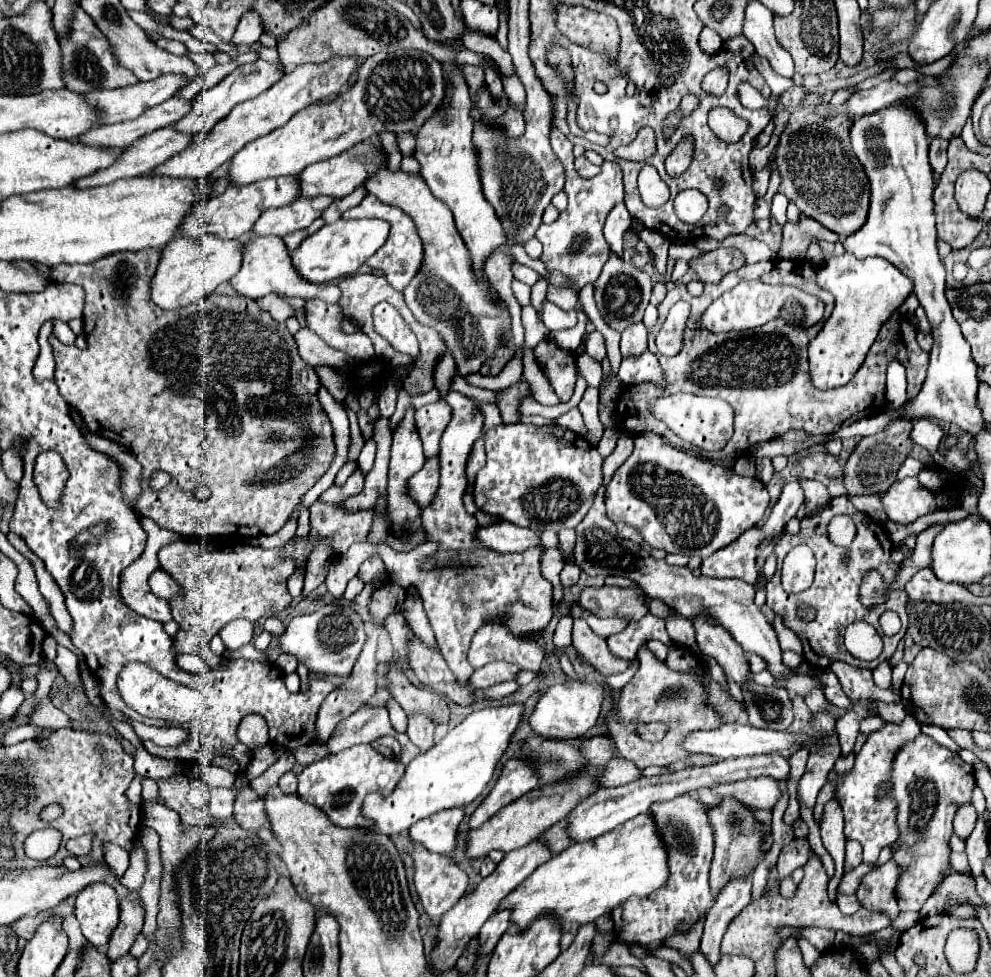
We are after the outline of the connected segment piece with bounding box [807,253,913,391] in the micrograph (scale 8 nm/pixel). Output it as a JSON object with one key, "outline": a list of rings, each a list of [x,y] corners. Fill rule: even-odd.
{"outline":[[[853,253],[831,257],[817,269],[817,285],[835,297],[835,309],[815,339],[809,341],[809,373],[817,389],[837,389],[853,379],[865,361],[881,325],[911,293],[913,283],[887,259],[855,259]]]}

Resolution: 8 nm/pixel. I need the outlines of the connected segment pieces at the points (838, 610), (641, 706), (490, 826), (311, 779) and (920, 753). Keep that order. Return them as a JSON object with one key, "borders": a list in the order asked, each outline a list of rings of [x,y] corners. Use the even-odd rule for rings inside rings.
{"borders":[[[[835,497],[831,499],[823,509],[819,509],[815,515],[809,515],[809,517],[803,517],[801,519],[801,531],[797,535],[791,535],[791,541],[789,541],[789,533],[781,535],[779,543],[775,545],[775,553],[779,557],[779,565],[781,565],[781,549],[789,549],[789,547],[795,547],[795,545],[809,545],[815,553],[815,559],[817,559],[817,571],[815,571],[815,581],[811,585],[811,589],[803,591],[803,593],[787,593],[783,591],[781,587],[781,573],[779,573],[779,567],[777,567],[777,573],[775,577],[767,583],[767,605],[783,617],[785,625],[795,631],[795,635],[801,639],[803,643],[803,657],[809,665],[813,665],[813,669],[825,669],[829,667],[831,663],[835,661],[845,661],[853,667],[865,667],[865,669],[875,669],[881,661],[887,661],[893,651],[897,649],[899,641],[903,639],[905,631],[907,631],[907,613],[905,613],[905,603],[907,603],[907,593],[905,589],[897,589],[892,591],[888,589],[888,586],[895,581],[897,573],[899,573],[899,563],[895,563],[891,559],[891,549],[893,549],[893,543],[889,539],[889,535],[885,533],[883,525],[873,521],[869,515],[857,511],[845,497]],[[837,513],[845,513],[845,515],[851,515],[855,525],[857,525],[857,537],[855,541],[849,545],[849,547],[835,547],[829,539],[827,539],[827,523],[833,515]],[[869,569],[877,569],[879,573],[883,573],[885,577],[885,585],[887,585],[887,591],[885,594],[885,605],[881,605],[881,609],[873,609],[873,613],[865,613],[865,621],[871,623],[879,635],[883,637],[883,653],[881,657],[877,657],[875,661],[871,663],[863,663],[855,657],[849,655],[849,651],[845,649],[843,645],[843,633],[847,629],[849,623],[853,621],[859,621],[857,617],[861,617],[861,603],[857,601],[857,593],[859,593],[859,585],[861,585],[861,577],[869,571]],[[799,605],[811,605],[817,609],[817,619],[807,623],[807,621],[801,621],[797,617],[797,607]],[[893,610],[897,612],[897,615],[901,617],[903,621],[903,627],[901,631],[895,635],[895,637],[885,637],[881,627],[879,627],[879,617],[883,611]]],[[[645,645],[639,649],[637,657],[641,661],[641,667],[637,675],[631,679],[631,683],[621,689],[619,703],[609,717],[609,729],[615,739],[615,745],[621,757],[633,761],[635,765],[639,765],[639,769],[647,765],[663,765],[663,763],[685,759],[689,757],[689,753],[681,753],[681,741],[691,731],[697,729],[709,731],[721,727],[721,719],[711,705],[705,705],[705,709],[697,709],[697,697],[701,697],[701,693],[697,693],[697,685],[693,685],[689,677],[681,677],[681,673],[673,673],[665,669],[665,663],[657,661]],[[651,721],[661,721],[669,725],[669,731],[659,743],[641,741],[641,737],[637,737],[635,733],[637,723],[651,723]]],[[[607,737],[585,739],[581,743],[581,753],[587,759],[587,769],[579,777],[575,777],[575,779],[571,779],[567,783],[561,783],[561,785],[553,785],[553,787],[549,785],[549,787],[543,787],[539,791],[531,791],[525,797],[521,797],[521,799],[509,803],[507,807],[503,807],[497,815],[493,815],[489,821],[485,821],[479,829],[469,831],[465,857],[473,861],[473,859],[487,857],[487,853],[493,851],[493,849],[509,853],[513,849],[529,845],[531,841],[541,837],[551,825],[565,819],[569,809],[573,809],[573,805],[577,805],[577,801],[583,801],[585,795],[599,789],[597,777],[599,777],[603,765],[607,765],[607,761],[613,757],[613,741],[607,739]]],[[[355,745],[353,749],[341,751],[337,755],[329,755],[323,761],[307,765],[299,775],[299,797],[317,809],[325,811],[327,819],[345,829],[365,827],[361,821],[361,801],[369,793],[389,793],[393,785],[401,779],[405,765],[401,761],[391,761],[373,751],[371,745]]],[[[921,733],[897,753],[891,783],[889,793],[899,803],[897,825],[901,829],[901,841],[895,843],[895,861],[905,867],[905,873],[897,885],[897,901],[901,911],[919,911],[935,891],[943,871],[949,867],[953,817],[959,805],[971,801],[975,775],[973,767],[967,765],[957,753]]]]}

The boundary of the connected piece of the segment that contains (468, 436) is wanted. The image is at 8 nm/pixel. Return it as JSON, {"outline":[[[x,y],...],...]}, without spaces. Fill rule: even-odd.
{"outline":[[[451,391],[447,395],[447,401],[449,401],[449,407],[453,413],[451,413],[451,421],[449,421],[449,425],[441,437],[441,487],[439,487],[439,493],[437,493],[433,505],[429,505],[421,511],[421,519],[423,519],[427,539],[435,541],[439,545],[439,557],[441,559],[447,555],[447,551],[467,551],[467,549],[481,547],[475,539],[475,533],[479,527],[478,521],[474,515],[465,510],[461,499],[463,499],[463,493],[467,489],[465,465],[467,465],[467,459],[469,459],[469,453],[471,453],[475,441],[481,435],[483,413],[469,397],[465,397],[457,391]]]}

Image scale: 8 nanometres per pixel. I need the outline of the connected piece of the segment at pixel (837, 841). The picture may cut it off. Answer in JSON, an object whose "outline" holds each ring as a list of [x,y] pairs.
{"outline":[[[829,801],[823,807],[823,817],[821,817],[821,837],[825,849],[831,853],[835,861],[837,875],[829,880],[828,896],[831,902],[837,898],[837,888],[843,877],[843,861],[845,861],[845,837],[843,837],[843,813],[837,801]]]}

